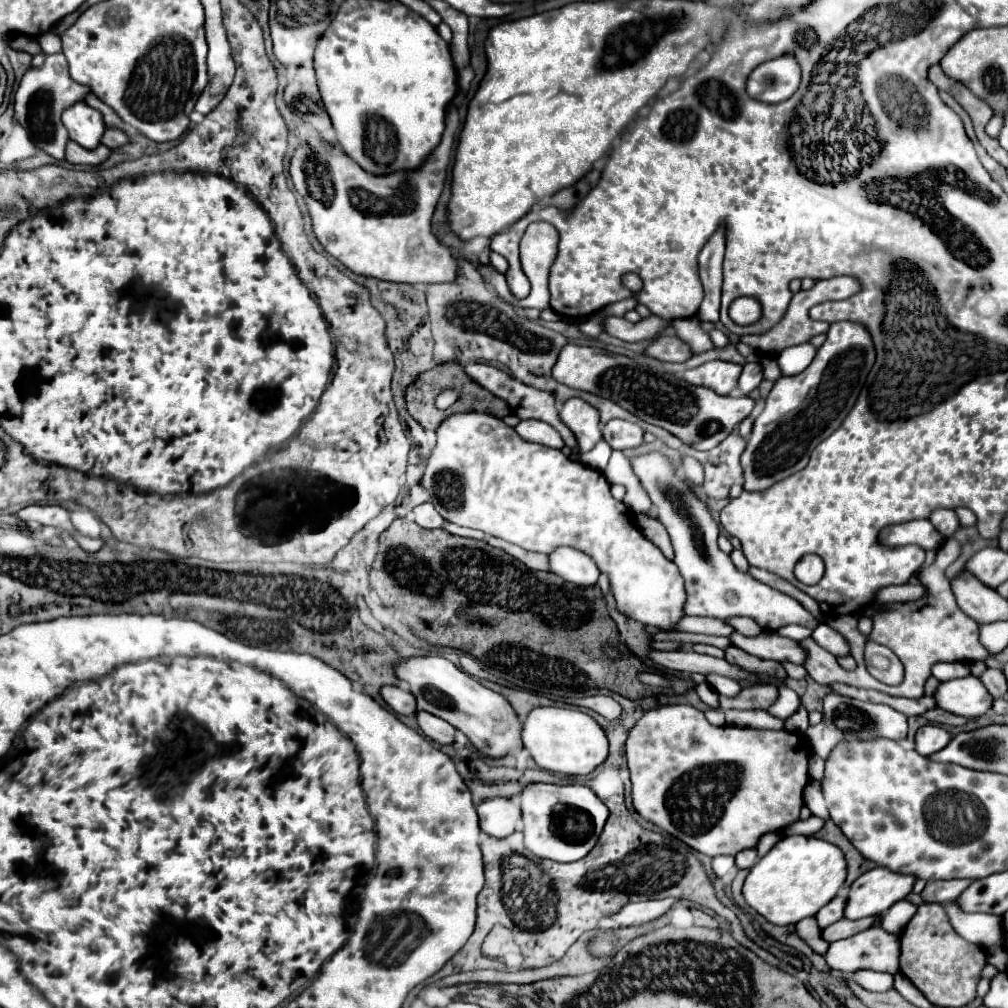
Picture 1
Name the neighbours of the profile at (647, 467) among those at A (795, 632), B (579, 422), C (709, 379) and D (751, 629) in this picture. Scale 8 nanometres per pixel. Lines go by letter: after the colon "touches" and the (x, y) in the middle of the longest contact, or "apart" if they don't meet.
A: touches (796, 624)
B: apart
C: apart
D: touches (750, 618)

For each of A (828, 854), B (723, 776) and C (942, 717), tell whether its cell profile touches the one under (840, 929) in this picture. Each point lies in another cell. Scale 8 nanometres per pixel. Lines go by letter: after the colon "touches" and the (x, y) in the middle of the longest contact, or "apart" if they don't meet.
A: apart
B: apart
C: apart

